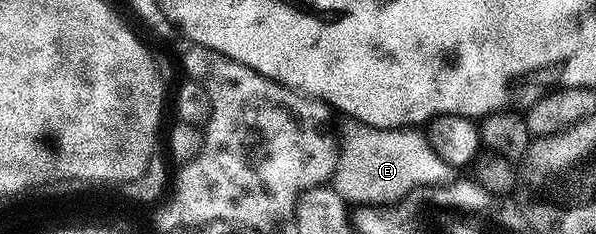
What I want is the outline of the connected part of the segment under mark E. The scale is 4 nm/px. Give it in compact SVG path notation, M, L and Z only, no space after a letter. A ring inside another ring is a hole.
M353 119L346 123L343 133L337 136L335 175L329 184L348 205L392 204L407 197L414 188L452 179L453 169L437 158L422 131L414 127L378 128Z

